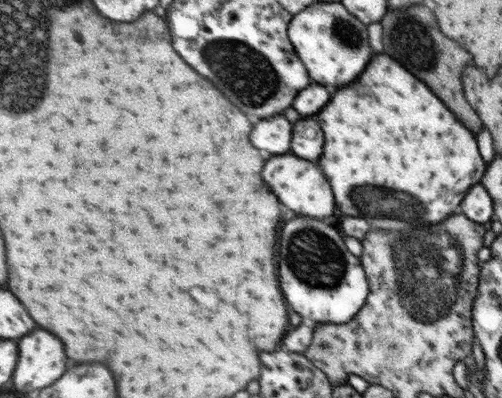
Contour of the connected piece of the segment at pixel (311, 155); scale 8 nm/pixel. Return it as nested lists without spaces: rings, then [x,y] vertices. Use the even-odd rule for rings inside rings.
[[[302,119],[294,123],[290,151],[306,161],[318,161],[324,147],[324,133],[314,119]]]

